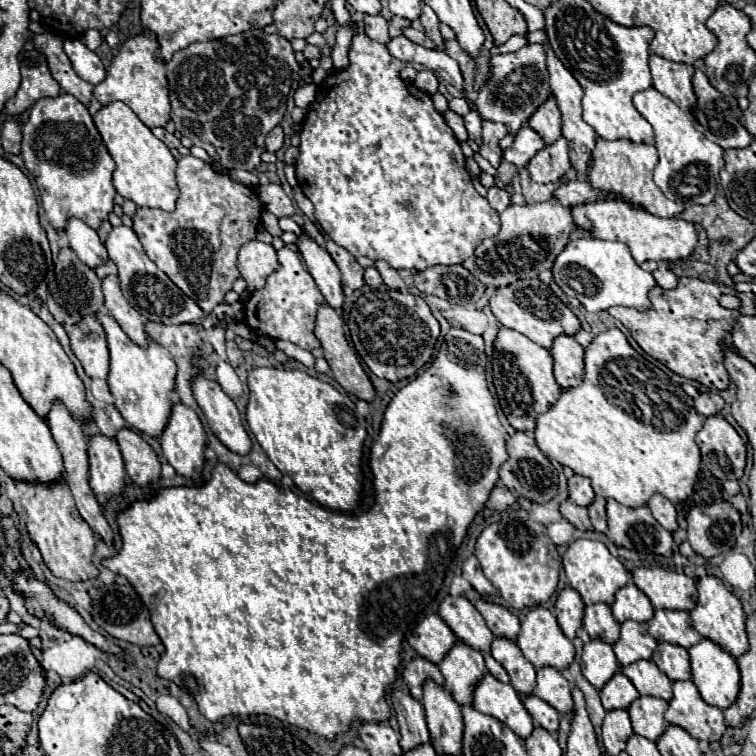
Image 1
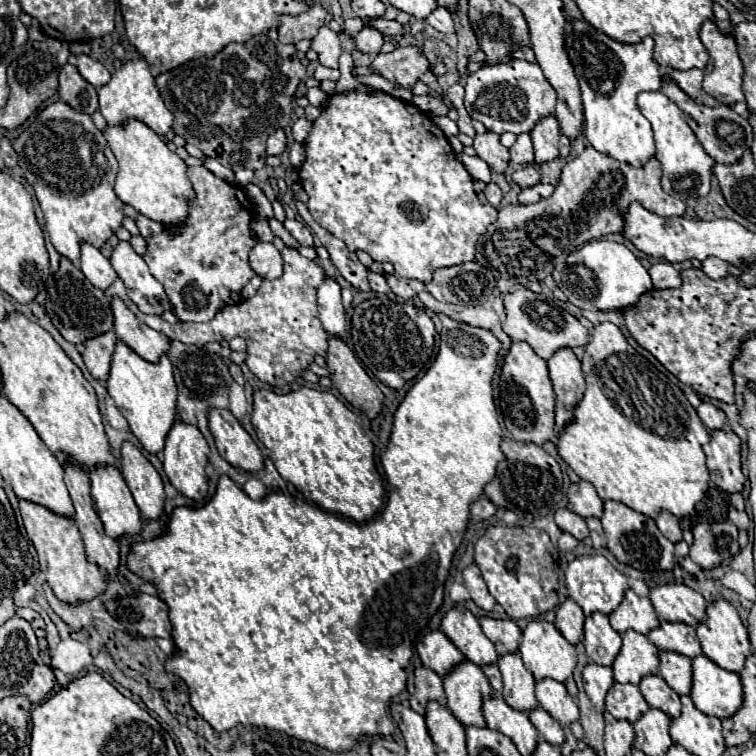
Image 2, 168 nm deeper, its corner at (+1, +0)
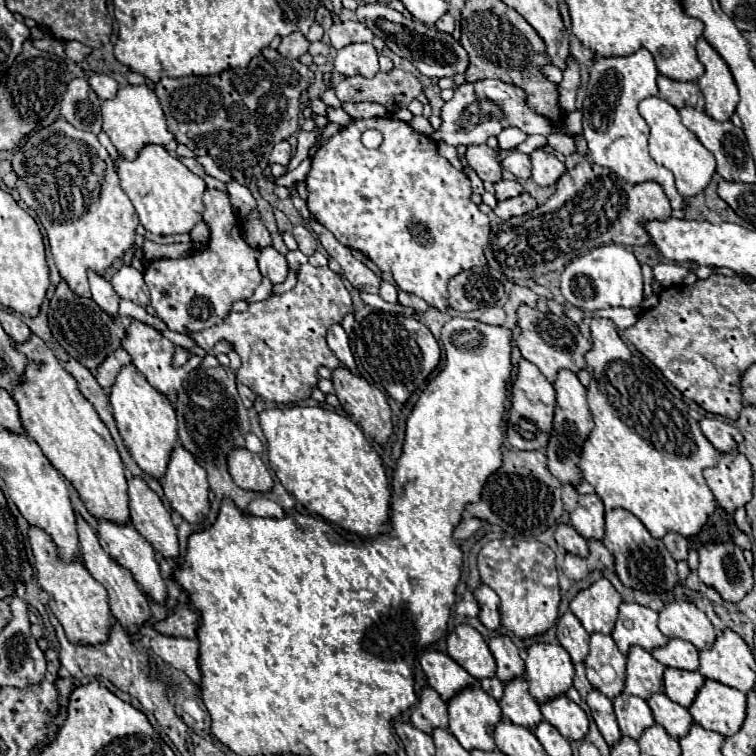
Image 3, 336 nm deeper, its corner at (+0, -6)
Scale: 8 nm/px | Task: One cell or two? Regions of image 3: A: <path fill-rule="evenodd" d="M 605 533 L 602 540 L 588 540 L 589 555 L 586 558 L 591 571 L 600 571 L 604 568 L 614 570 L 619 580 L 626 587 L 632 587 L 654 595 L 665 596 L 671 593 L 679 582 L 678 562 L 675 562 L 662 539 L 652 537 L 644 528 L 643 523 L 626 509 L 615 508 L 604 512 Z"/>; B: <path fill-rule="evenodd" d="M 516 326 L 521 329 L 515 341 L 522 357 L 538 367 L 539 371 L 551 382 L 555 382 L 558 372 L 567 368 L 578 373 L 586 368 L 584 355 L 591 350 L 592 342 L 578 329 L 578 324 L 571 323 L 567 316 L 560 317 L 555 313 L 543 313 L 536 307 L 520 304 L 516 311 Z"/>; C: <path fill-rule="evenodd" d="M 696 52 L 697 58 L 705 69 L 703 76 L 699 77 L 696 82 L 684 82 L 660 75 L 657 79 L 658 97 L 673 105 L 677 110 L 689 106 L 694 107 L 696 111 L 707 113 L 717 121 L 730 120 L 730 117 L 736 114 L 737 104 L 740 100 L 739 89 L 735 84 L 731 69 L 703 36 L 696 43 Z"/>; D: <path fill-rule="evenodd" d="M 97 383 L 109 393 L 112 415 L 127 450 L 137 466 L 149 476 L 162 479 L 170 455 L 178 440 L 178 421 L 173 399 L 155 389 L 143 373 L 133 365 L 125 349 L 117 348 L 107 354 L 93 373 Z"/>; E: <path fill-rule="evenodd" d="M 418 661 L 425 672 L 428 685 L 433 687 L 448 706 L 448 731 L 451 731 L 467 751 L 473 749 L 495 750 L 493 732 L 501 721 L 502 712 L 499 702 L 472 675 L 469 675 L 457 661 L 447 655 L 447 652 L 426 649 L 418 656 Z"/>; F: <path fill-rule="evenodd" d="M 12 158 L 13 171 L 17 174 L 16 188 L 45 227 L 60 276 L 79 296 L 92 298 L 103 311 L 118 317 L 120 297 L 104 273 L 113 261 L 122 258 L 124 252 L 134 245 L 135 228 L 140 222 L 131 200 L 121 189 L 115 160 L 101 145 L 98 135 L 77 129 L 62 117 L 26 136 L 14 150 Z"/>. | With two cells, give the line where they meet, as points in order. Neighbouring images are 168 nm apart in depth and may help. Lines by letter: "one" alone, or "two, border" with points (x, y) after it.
A: two, border (602, 540), (612, 556), (614, 569)
B: one
C: two, border (696, 81), (704, 97), (704, 111)
D: two, border (131, 363), (125, 364), (118, 371), (109, 392)
E: two, border (477, 682), (474, 681), (458, 689), (447, 702)
F: two, border (103, 275), (92, 268), (87, 271), (87, 282), (92, 297)

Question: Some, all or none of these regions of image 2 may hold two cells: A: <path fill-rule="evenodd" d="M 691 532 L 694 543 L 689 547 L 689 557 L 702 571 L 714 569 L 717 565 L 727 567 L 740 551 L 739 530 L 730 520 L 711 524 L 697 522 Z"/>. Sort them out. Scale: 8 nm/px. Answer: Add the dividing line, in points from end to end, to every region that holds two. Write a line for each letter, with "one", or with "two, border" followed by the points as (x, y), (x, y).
A: one

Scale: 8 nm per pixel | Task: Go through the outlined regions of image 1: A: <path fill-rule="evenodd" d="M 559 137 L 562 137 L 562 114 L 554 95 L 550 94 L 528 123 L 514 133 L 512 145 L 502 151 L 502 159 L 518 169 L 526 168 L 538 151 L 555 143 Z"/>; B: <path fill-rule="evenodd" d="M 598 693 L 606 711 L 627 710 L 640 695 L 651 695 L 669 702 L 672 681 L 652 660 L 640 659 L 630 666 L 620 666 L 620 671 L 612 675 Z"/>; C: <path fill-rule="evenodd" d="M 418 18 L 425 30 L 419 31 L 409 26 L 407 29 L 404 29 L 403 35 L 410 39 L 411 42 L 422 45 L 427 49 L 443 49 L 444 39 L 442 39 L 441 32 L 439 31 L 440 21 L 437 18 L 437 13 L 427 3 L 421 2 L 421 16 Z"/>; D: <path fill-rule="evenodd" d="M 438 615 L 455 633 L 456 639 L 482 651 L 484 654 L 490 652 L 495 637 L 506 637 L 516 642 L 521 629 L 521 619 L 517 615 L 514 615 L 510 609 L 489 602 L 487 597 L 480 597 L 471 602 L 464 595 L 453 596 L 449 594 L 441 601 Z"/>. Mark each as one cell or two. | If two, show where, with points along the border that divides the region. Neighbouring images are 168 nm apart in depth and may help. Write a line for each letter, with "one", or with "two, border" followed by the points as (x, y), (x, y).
A: two, border (527, 124), (538, 134), (546, 144)
B: two, border (619, 671), (633, 684), (640, 694)
C: two, border (424, 31), (432, 40), (441, 48)
D: two, border (474, 602), (473, 606), (495, 636)

